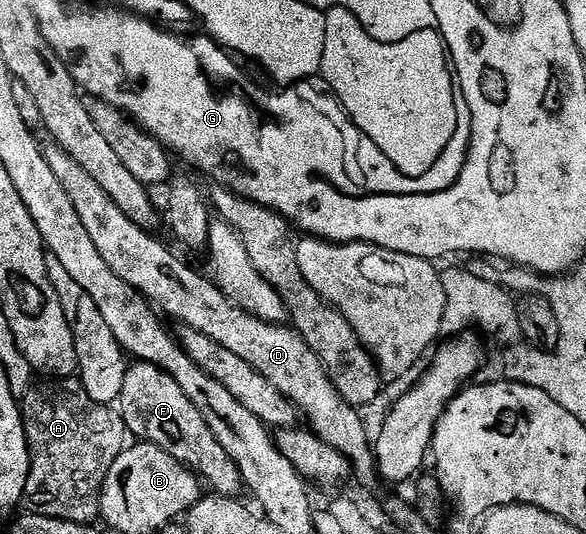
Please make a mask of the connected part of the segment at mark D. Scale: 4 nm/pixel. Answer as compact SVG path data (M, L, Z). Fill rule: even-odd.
M49 142L44 145L43 151L47 158L47 166L51 166L51 174L55 174L55 178L59 178L63 190L67 190L67 198L71 198L71 206L75 206L75 214L79 214L79 219L83 221L83 226L87 229L91 242L95 242L96 248L99 249L103 262L107 262L107 266L111 266L111 270L115 270L115 274L119 274L119 278L123 278L123 282L127 282L127 286L131 286L140 296L145 297L154 309L160 310L162 313L165 311L171 319L178 320L178 325L191 330L199 330L199 334L207 334L207 338L211 338L211 342L219 342L219 346L224 346L227 350L231 350L231 354L243 358L243 362L247 362L247 366L251 366L259 374L263 374L263 378L267 378L267 382L271 382L271 386L275 386L275 390L279 394L287 397L298 408L302 417L307 418L308 427L323 442L338 450L349 460L354 481L357 480L367 490L373 490L378 485L380 486L381 479L377 472L374 447L371 443L371 436L368 436L360 417L362 416L360 411L352 409L345 403L345 399L341 397L339 390L335 390L331 378L323 370L319 358L297 331L289 326L268 324L265 320L260 320L244 312L238 304L234 304L232 300L228 300L222 294L220 288L208 275L200 276L187 261L180 260L163 241L156 240L150 231L131 222L119 210L119 206L115 206L115 202L111 202L111 198L95 182L95 178L91 178L91 174L87 174L87 170L83 170L83 166L79 166L79 162L75 162L75 158L71 158L71 154L67 154L67 150Z

